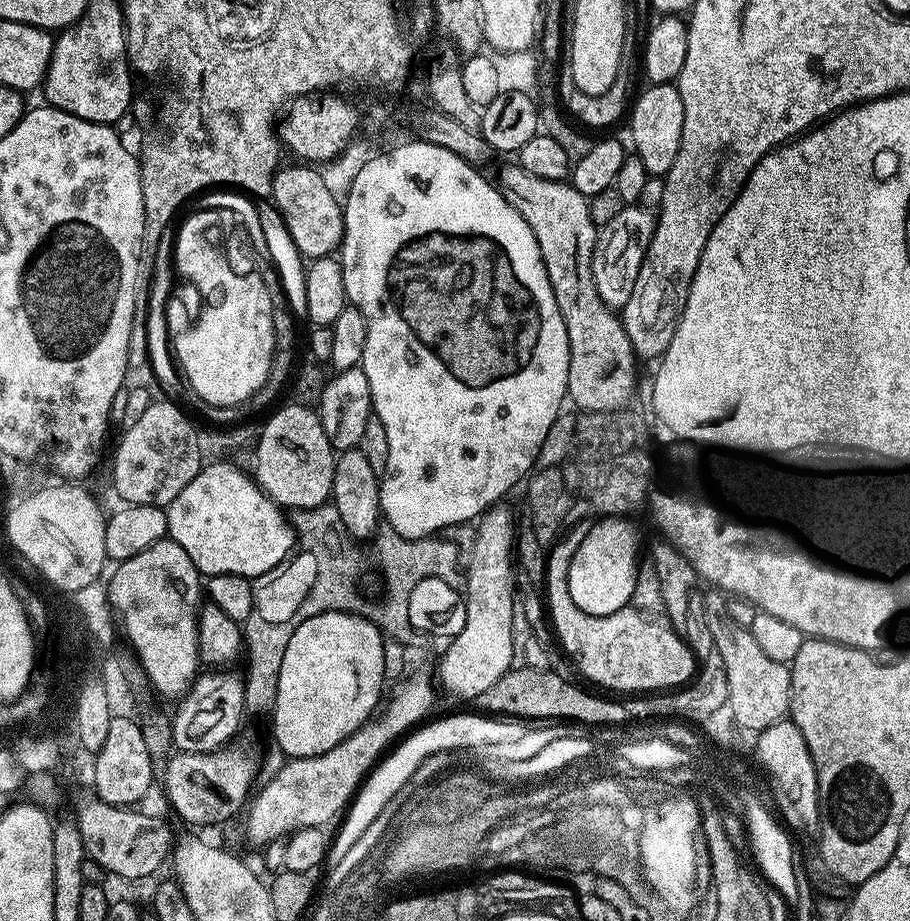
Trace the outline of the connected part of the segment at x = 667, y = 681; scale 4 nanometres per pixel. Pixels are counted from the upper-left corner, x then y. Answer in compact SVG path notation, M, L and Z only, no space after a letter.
M563 575L549 579L550 602L546 606L555 639L565 648L567 659L588 680L626 694L652 694L657 690L676 690L697 675L698 660L683 635L667 623L659 624L643 611L629 606L609 616L595 617L596 632L588 628L589 617L578 614L576 604L568 595Z

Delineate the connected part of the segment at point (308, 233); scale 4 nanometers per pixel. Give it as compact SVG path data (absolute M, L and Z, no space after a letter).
M312 166L284 168L277 171L272 180L270 200L285 220L285 228L302 257L309 261L333 255L344 242L344 209L334 202L329 187L323 182L319 171Z

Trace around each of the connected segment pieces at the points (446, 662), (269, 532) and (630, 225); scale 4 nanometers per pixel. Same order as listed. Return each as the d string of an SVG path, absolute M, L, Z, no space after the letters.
M493 506L479 517L475 525L476 541L466 556L466 626L456 636L451 637L448 649L440 660L440 684L452 696L461 696L464 700L475 701L502 674L506 674L512 667L512 619L514 618L514 604L517 602L517 583L514 579L514 545L517 543L518 528L512 525L512 516L504 506Z
M205 463L186 490L168 505L168 536L190 554L205 577L238 574L259 578L289 559L298 536L280 505L260 489L255 479L226 463Z
M625 206L616 218L598 232L592 269L594 286L609 308L623 310L634 294L634 282L638 282L638 270L642 270L644 253L656 229L657 213L643 206Z

